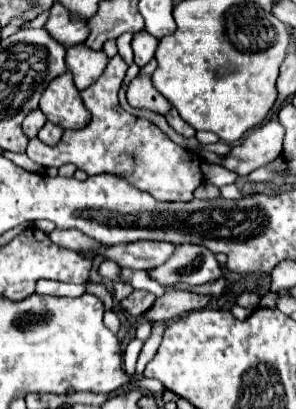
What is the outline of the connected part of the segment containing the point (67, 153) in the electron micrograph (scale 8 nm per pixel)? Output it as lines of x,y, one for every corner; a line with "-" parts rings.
114,55
104,73
84,89
82,101
92,113
90,123
78,131
64,131
62,141
54,147
44,145
38,137
30,139
26,155
42,167
62,167
64,163
74,163
88,175
98,175
102,171
116,171
118,175
128,175
128,181
144,193
150,193
158,201
190,201
192,191
204,181
198,165
200,157
192,151
182,149
166,133
162,133
154,123
138,119
126,113
118,103
118,89
126,75
128,65
120,55

